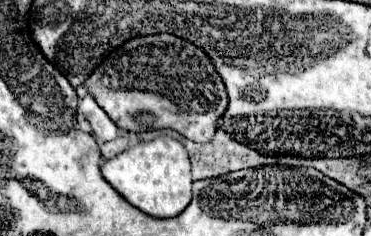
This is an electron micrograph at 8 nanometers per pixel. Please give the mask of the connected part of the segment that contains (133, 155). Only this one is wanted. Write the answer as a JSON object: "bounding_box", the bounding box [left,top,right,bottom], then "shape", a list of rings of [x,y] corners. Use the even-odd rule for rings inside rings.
{"bounding_box":[102,135,192,217],"shape":[[[160,135],[152,141],[138,143],[114,159],[102,165],[104,179],[134,207],[152,217],[174,217],[180,215],[192,199],[192,175],[190,159],[184,145],[168,135]]]}

